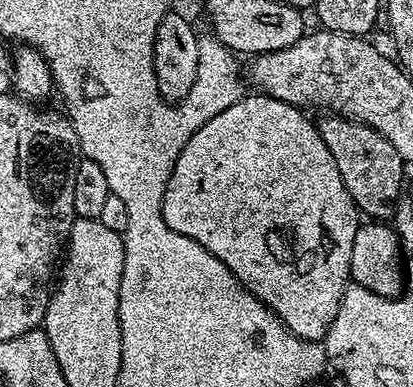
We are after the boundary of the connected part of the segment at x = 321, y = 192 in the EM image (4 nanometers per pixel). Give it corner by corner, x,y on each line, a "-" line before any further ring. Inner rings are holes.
263,94
245,95
234,106
222,110
215,118
210,118
202,130
198,130
186,142
182,154
178,154
174,170
170,174
170,182
166,182
166,194
162,194
162,218
170,230
178,230
178,234
186,234
186,238
194,238
214,258
218,258
238,278
238,282
250,294
254,294
272,310
299,340
323,341
325,334
334,322
334,314
338,314
338,306
342,302
344,289
350,283
351,251
354,248
354,236
362,223
361,213
350,198
342,178
338,174
338,162
334,162
334,154
326,150
326,142
322,142
322,134
315,123
307,120
305,113
293,104
276,100

